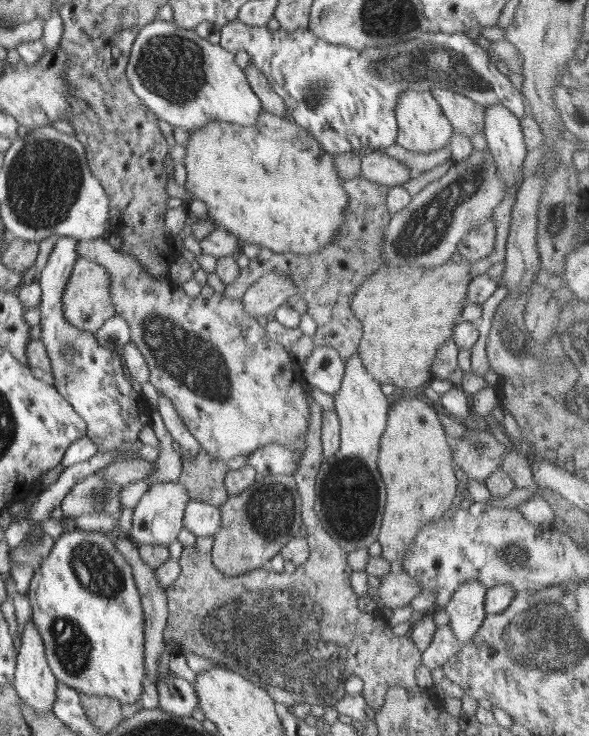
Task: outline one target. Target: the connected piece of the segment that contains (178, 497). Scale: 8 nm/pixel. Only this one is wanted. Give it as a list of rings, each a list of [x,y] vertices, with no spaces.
[[[162,482],[153,484],[143,494],[138,505],[133,509],[132,527],[129,538],[136,544],[170,545],[177,540],[179,532],[184,528],[184,509],[192,501],[186,488],[176,482]]]

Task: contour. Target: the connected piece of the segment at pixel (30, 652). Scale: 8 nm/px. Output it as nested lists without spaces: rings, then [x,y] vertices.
[[[31,617],[28,624],[24,627],[22,645],[16,654],[16,660],[15,679],[12,682],[12,688],[15,689],[19,700],[38,714],[41,712],[53,712],[53,704],[57,700],[57,683],[59,680],[49,667],[42,637]]]

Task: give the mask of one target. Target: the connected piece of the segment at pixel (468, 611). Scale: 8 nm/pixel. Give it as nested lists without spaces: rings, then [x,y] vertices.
[[[466,582],[452,594],[452,600],[445,606],[450,628],[462,644],[476,634],[487,615],[486,592],[482,582]]]

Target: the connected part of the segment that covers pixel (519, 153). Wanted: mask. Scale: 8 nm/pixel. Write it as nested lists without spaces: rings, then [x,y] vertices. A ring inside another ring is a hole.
[[[494,104],[485,110],[484,136],[497,164],[501,179],[505,180],[505,192],[517,194],[524,178],[521,168],[527,155],[521,119],[506,106]]]

